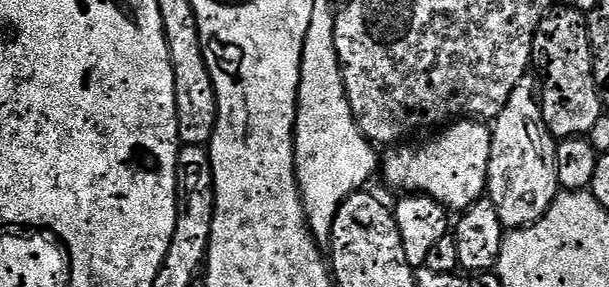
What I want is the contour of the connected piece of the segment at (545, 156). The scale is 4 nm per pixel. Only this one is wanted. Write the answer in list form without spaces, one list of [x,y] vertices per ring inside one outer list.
[[[530,75],[522,77],[500,115],[493,118],[490,135],[486,193],[496,207],[496,215],[500,215],[503,230],[535,225],[556,200],[560,192],[556,175],[557,150],[556,139],[547,131],[542,118],[535,78]]]

